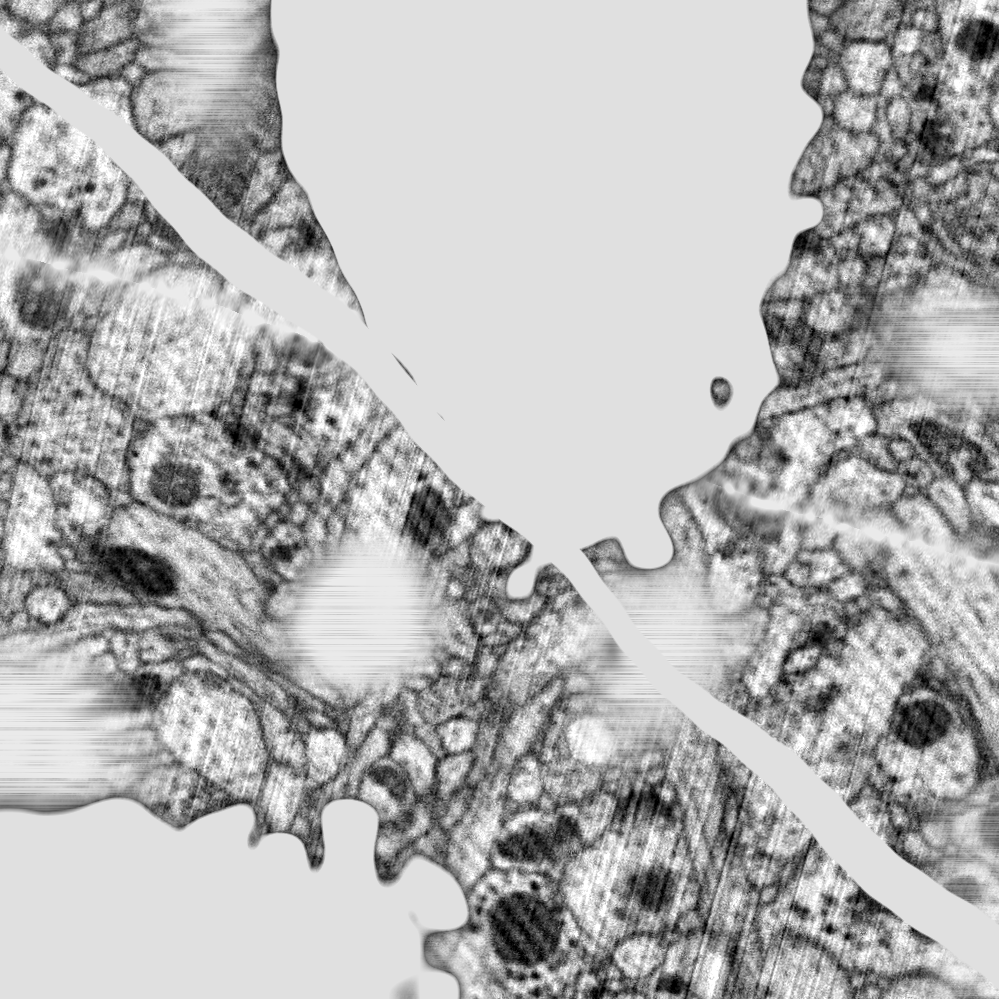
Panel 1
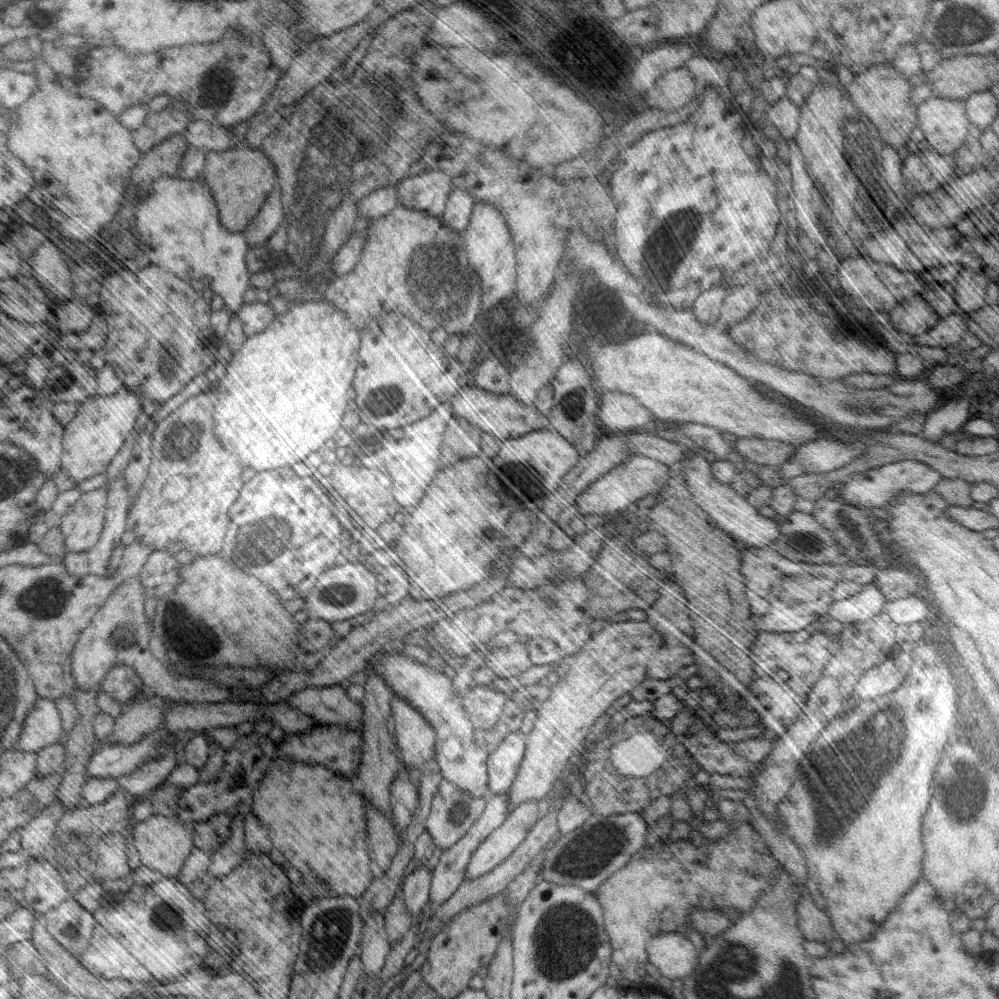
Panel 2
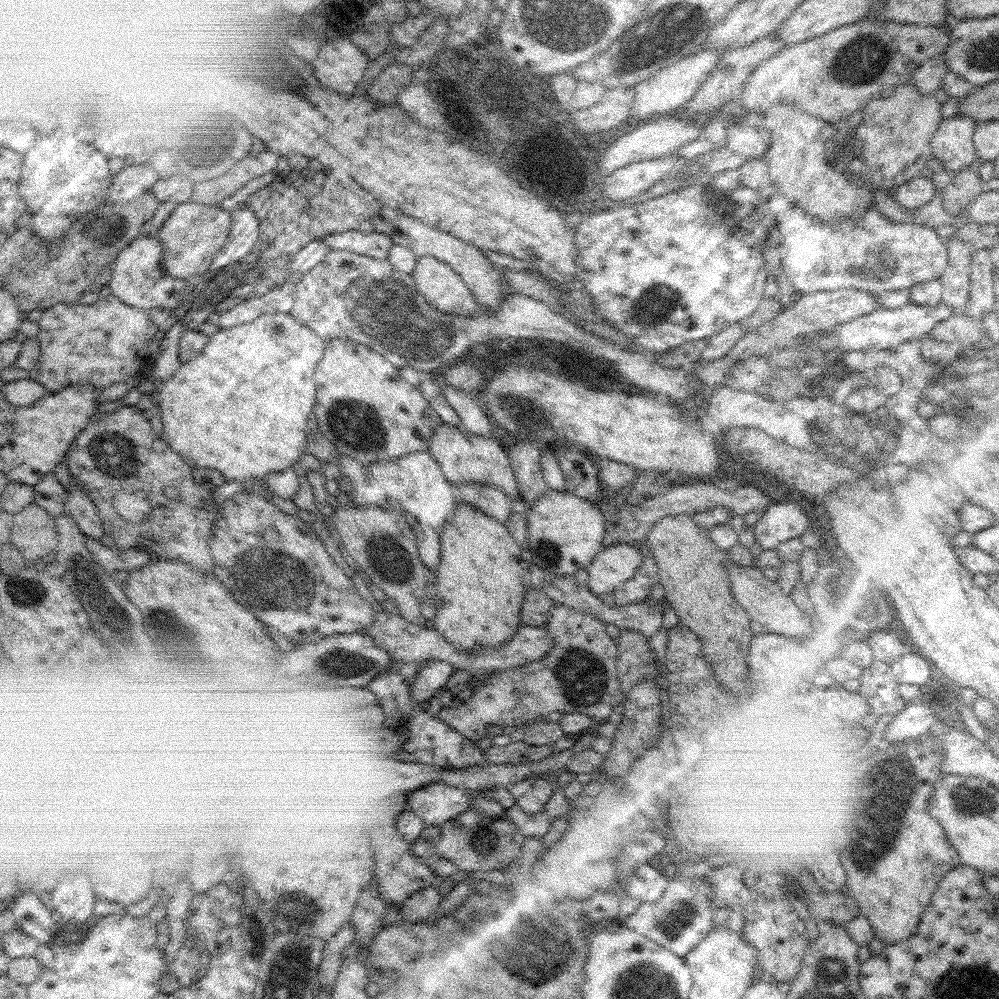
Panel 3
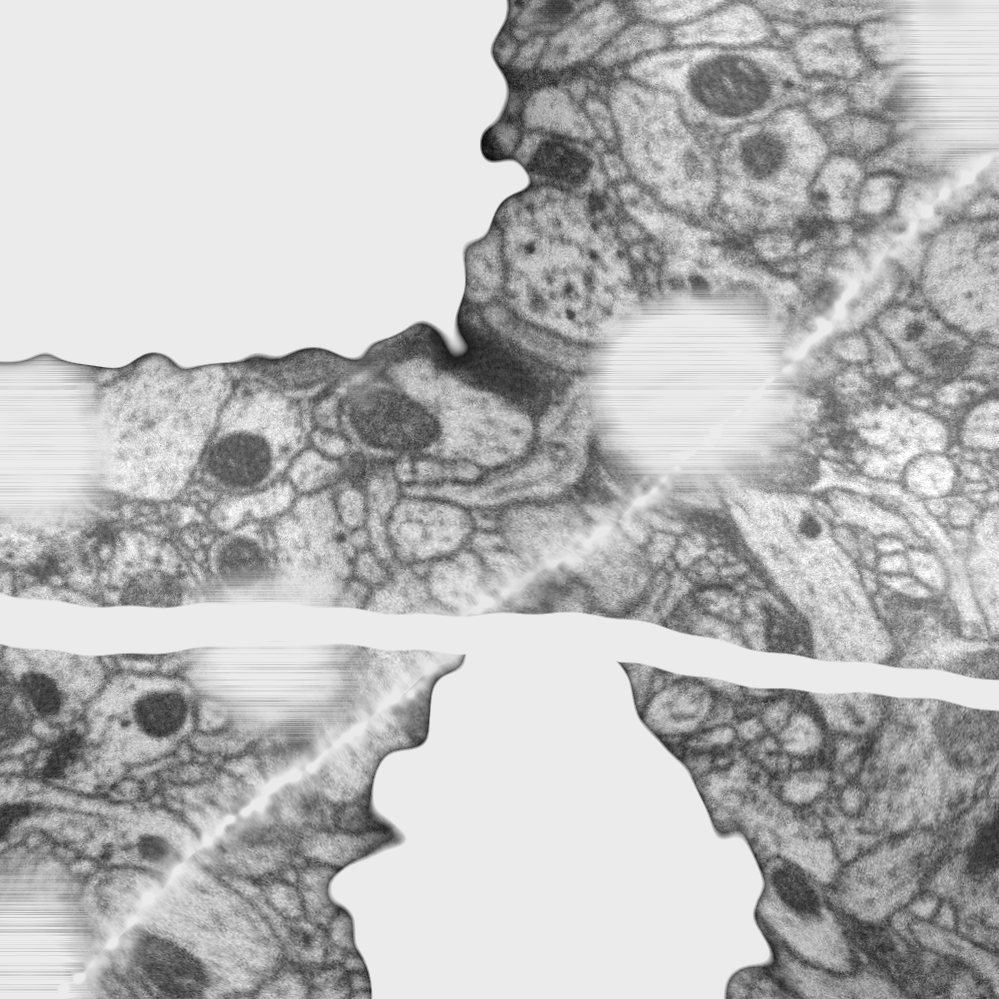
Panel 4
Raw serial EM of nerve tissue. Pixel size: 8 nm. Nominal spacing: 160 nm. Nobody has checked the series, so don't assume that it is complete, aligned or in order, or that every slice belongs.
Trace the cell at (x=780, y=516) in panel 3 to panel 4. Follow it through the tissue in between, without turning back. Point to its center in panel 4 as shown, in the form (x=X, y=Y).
(x=692, y=547)

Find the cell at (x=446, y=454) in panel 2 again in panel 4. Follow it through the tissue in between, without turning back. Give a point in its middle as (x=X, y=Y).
(x=350, y=501)

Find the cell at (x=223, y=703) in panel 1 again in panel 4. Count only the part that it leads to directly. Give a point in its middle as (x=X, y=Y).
(x=191, y=930)

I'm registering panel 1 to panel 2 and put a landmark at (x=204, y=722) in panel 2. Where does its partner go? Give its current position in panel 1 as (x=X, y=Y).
(x=124, y=643)

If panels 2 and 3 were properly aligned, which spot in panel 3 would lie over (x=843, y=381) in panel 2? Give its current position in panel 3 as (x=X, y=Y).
(x=831, y=408)

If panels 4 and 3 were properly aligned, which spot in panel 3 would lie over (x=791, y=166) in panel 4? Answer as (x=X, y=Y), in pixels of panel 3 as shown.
(x=919, y=123)

